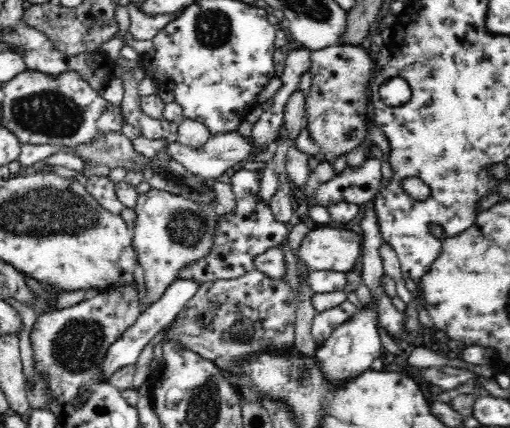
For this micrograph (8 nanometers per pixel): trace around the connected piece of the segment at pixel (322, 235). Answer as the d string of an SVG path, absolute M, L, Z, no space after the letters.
M316 226L298 244L296 256L311 271L346 273L361 254L362 236L347 228Z

